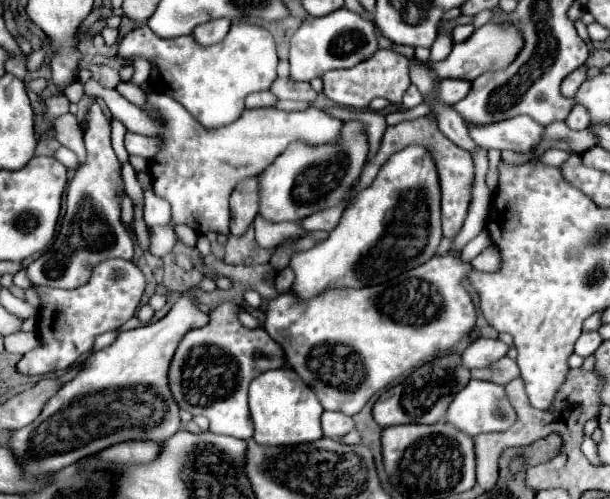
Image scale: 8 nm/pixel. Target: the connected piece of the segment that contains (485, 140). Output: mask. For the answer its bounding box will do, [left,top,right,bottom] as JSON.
[466,115,544,151]

